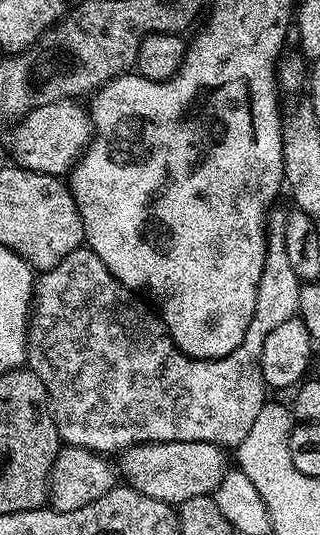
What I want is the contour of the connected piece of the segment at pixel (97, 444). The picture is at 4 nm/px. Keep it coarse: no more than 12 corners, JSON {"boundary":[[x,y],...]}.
{"boundary":[[267,237],[243,344],[175,347],[80,246],[36,279],[26,367],[64,445],[238,446],[300,278]]}

